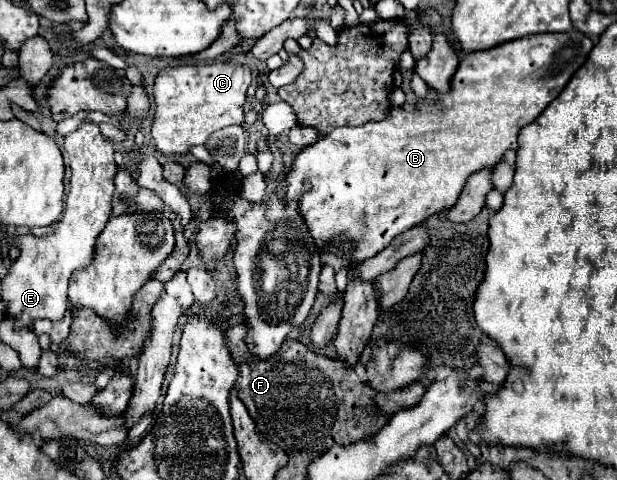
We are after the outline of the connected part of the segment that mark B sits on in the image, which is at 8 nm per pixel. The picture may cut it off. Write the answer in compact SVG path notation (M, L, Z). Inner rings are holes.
M569 31L569 33L541 33L541 35L529 35L529 37L521 37L521 39L515 39L515 41L507 41L503 45L497 45L497 47L491 47L491 49L483 49L483 51L471 51L465 55L465 59L461 59L453 79L451 79L451 89L447 93L437 93L433 89L427 91L427 97L425 99L419 99L415 103L415 111L407 111L403 107L391 107L389 109L389 115L381 121L369 121L361 127L337 127L333 129L329 135L325 135L323 139L319 139L315 145L309 145L305 147L299 155L295 155L293 159L293 165L287 173L287 197L295 197L295 195L301 195L301 187L303 187L303 181L309 181L313 185L313 189L305 195L301 195L301 213L305 217L305 223L311 231L311 237L315 239L317 247L319 247L319 255L321 255L321 261L323 263L329 263L335 271L339 269L349 269L353 267L353 263L361 263L373 255L377 255L381 249L385 249L397 235L401 235L403 231L415 227L415 225L421 225L425 223L431 215L439 213L439 211L445 211L445 209L451 209L455 203L457 203L457 197L467 181L469 175L481 171L481 169L491 169L495 167L501 157L505 155L507 149L517 149L517 135L519 135L519 129L533 123L543 111L545 107L563 91L563 87L569 83L571 75L579 69L579 65L585 63L587 55L591 51L591 39L587 35L579 35L579 31Z

